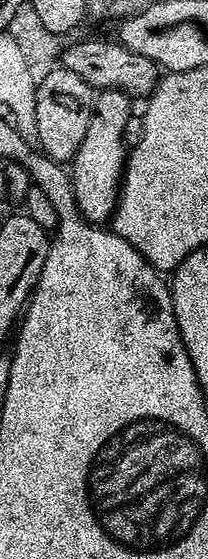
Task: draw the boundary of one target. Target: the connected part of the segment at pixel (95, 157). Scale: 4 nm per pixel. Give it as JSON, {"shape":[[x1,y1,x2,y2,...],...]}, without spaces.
{"shape":[[102,88,93,97,93,117,91,126,71,161,73,177,73,200,77,211,89,222,105,222,117,211,117,201,121,195,121,182,125,179,127,145,125,131,131,115,131,98,118,88]]}

